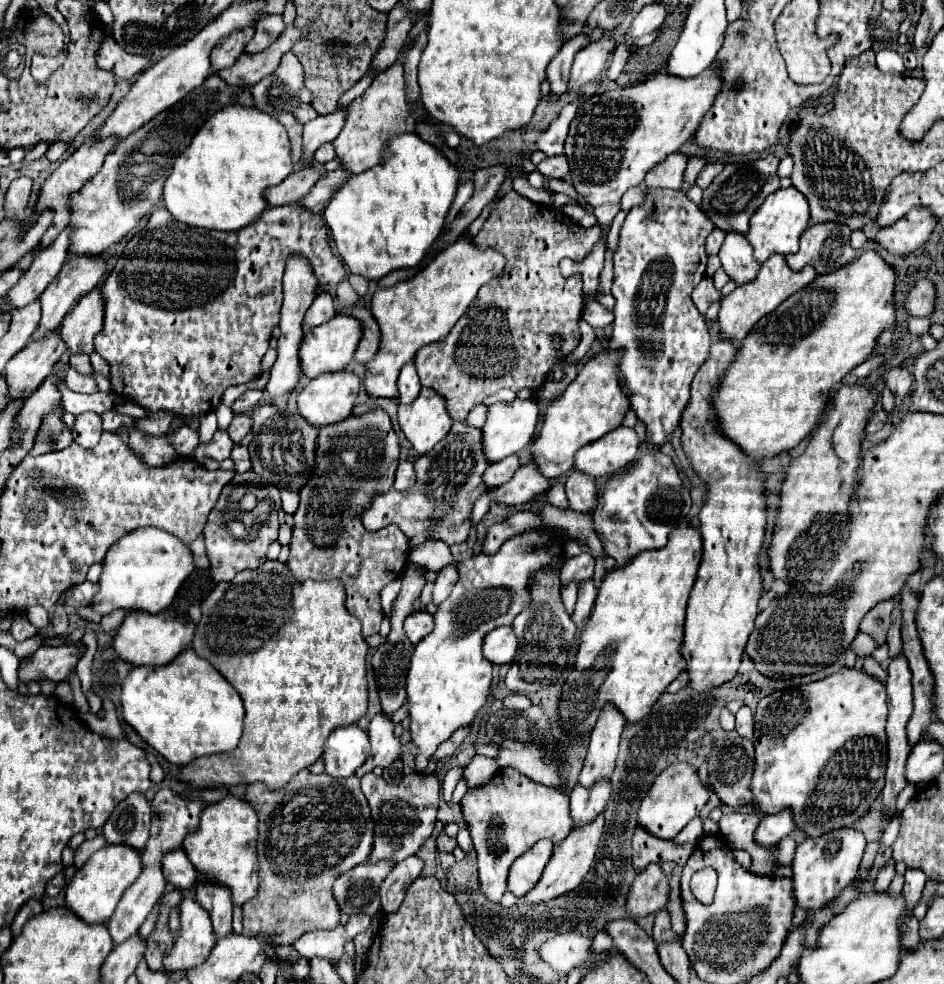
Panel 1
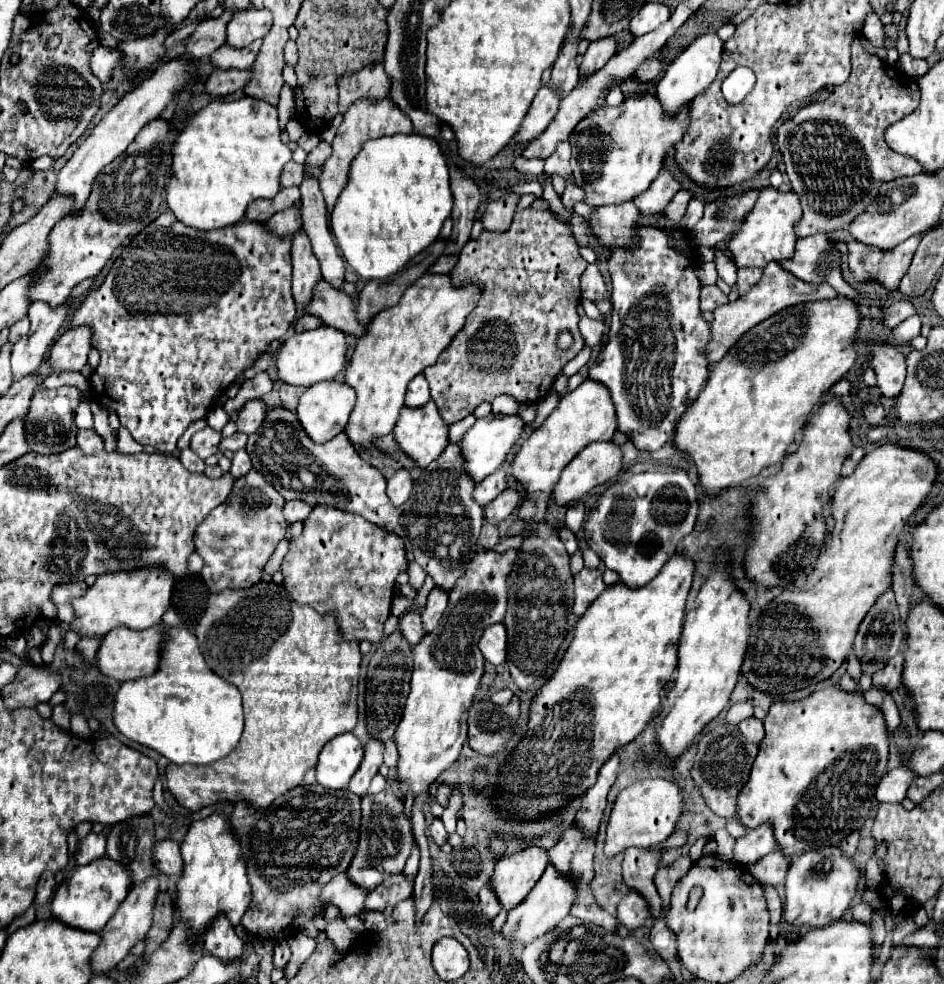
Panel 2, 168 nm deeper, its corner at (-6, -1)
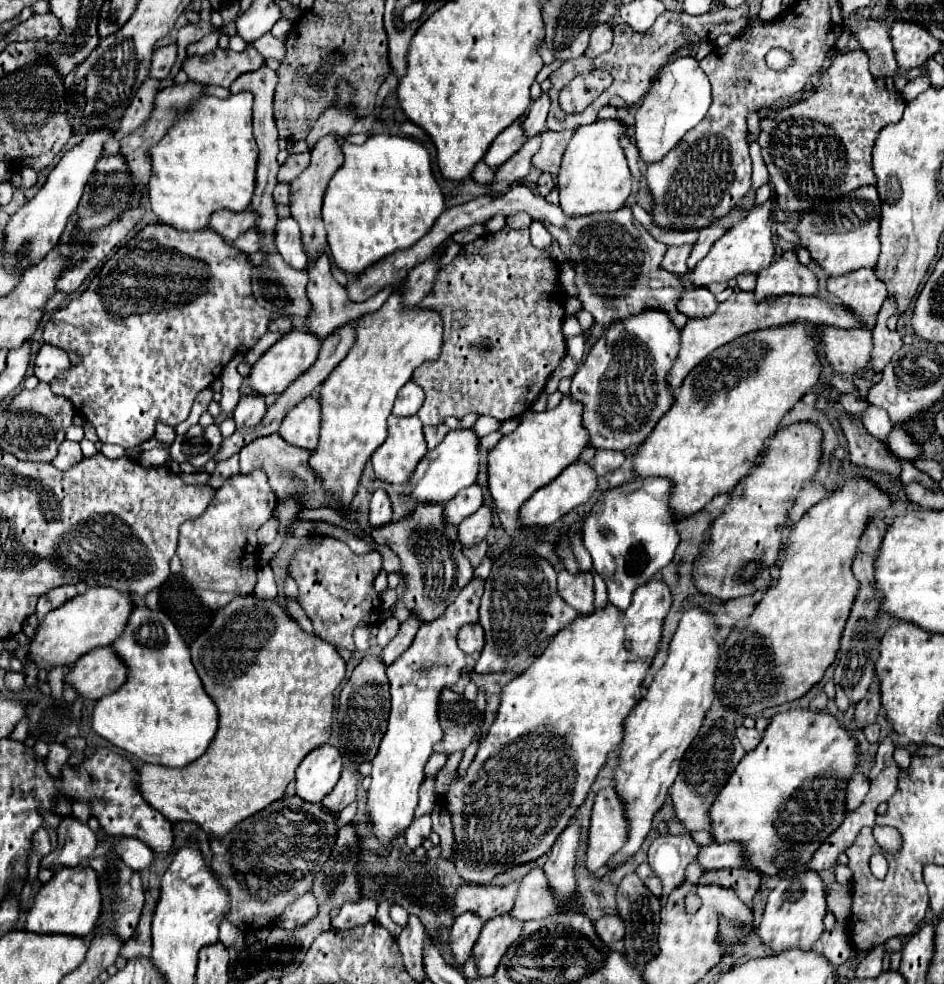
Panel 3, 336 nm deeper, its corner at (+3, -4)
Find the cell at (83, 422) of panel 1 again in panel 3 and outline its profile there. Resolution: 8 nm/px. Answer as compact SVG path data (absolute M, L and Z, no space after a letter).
M65 440L59 446L59 452L57 452L57 456L55 456L55 460L51 464L55 468L59 468L59 470L69 470L73 464L77 464L81 460L83 460L83 456L81 456L79 444L73 444L71 440Z

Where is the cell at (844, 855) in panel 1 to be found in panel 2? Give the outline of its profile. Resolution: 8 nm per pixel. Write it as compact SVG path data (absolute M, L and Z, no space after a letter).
M838 845L826 849L816 849L792 857L790 871L786 875L786 911L784 919L794 925L822 927L830 921L842 919L844 911L850 907L852 897L858 891L858 881L862 877L860 867L852 857L846 857Z

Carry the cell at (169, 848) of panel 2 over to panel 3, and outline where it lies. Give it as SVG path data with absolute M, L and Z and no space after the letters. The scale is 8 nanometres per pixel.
M119 838L111 850L133 870L149 868L153 862L151 848L137 838Z

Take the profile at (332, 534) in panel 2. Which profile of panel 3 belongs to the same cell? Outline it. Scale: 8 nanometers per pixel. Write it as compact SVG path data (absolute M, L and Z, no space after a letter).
M331 536L311 538L309 542L311 544L297 550L289 572L299 586L299 604L313 622L319 638L353 652L353 630L357 626L377 624L381 614L381 598L373 590L373 576L381 570L381 554L369 552L365 556L357 556L345 542Z

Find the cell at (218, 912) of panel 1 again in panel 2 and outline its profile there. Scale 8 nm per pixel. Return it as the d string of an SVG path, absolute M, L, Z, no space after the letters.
M224 915L216 917L204 931L204 947L210 955L222 961L238 959L244 953L244 941L236 935L230 919Z

